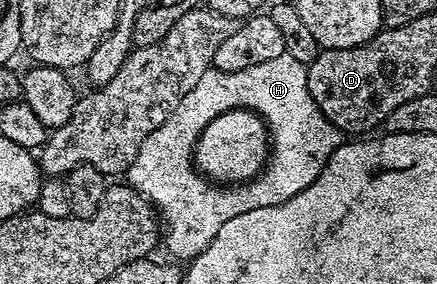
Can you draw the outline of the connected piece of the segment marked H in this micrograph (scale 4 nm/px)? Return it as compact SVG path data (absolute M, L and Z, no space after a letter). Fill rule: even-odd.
M283 52L277 55L277 59L269 59L269 63L257 63L257 67L245 67L245 71L226 73L214 67L207 69L205 75L201 75L197 87L193 87L189 95L179 100L169 119L165 119L165 123L161 123L157 131L153 131L139 144L137 155L127 168L125 181L155 206L160 218L165 222L165 245L167 241L168 251L173 256L180 257L175 259L187 263L192 257L205 251L209 243L213 243L213 235L217 235L217 231L221 231L221 226L229 223L229 219L236 215L245 215L245 211L262 213L269 207L277 207L293 199L293 195L305 191L305 187L309 187L313 179L321 175L333 151L337 151L337 147L342 145L344 140L344 134L340 133L337 127L333 127L333 123L329 123L325 115L321 115L321 107L317 107L313 95L309 93L307 66L297 63L293 55ZM230 109L252 109L266 121L269 134L269 156L263 172L241 185L212 183L193 168L195 140L202 135L203 128L210 121Z

